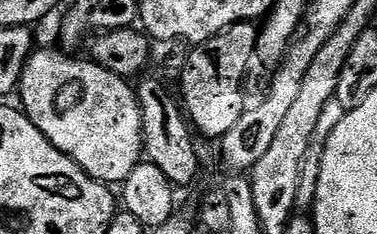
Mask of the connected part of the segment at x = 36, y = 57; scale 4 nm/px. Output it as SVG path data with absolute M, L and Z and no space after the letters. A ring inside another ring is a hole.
M36 49L31 52L31 58L27 60L27 67L23 70L23 79L17 88L18 98L23 98L22 110L33 121L33 125L37 125L37 129L41 129L45 137L49 137L51 144L69 156L86 175L93 177L98 183L122 185L144 158L143 122L136 88L121 76L109 73L109 69L98 67L86 58L70 59L69 56L62 55L67 53L59 51Z

